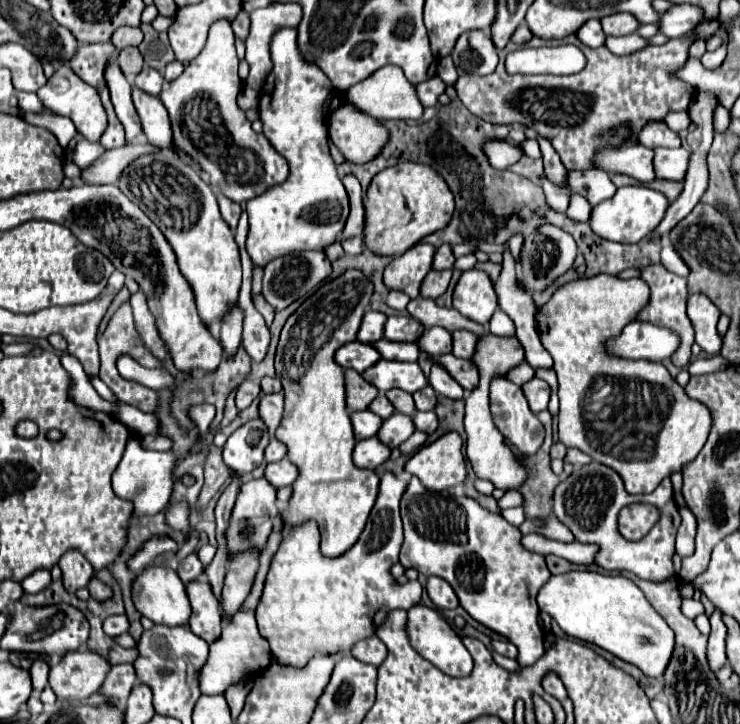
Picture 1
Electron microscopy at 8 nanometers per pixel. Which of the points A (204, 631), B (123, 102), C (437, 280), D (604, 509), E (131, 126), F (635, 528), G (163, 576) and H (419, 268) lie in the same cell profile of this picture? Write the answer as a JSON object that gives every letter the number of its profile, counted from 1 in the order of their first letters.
{"A":1,"B":2,"C":3,"D":4,"E":2,"F":5,"G":6,"H":7}

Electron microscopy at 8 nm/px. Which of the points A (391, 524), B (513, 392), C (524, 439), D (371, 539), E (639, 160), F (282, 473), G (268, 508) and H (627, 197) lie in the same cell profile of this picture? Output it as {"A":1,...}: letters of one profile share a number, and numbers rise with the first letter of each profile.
{"A":1,"B":2,"C":2,"D":1,"E":3,"F":4,"G":5,"H":6}

